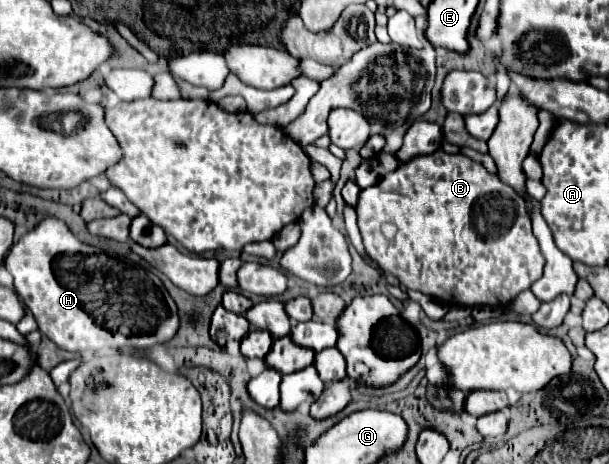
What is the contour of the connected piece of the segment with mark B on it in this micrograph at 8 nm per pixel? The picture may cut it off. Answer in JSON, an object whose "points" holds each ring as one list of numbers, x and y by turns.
{"points":[[434,151,406,161,378,185,360,191,356,213,366,253,386,273,396,275,408,289,444,303,506,307,542,275,544,257,532,233,524,199,496,173,486,171,480,163,462,153,448,155,444,151]]}

